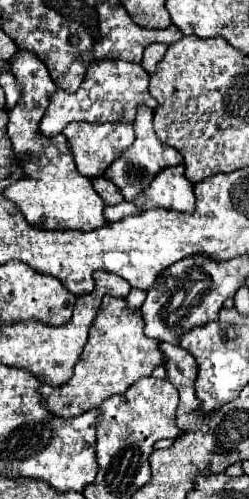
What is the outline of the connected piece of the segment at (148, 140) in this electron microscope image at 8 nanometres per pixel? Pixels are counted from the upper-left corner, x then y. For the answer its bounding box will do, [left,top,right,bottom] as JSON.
[105,108,183,202]

